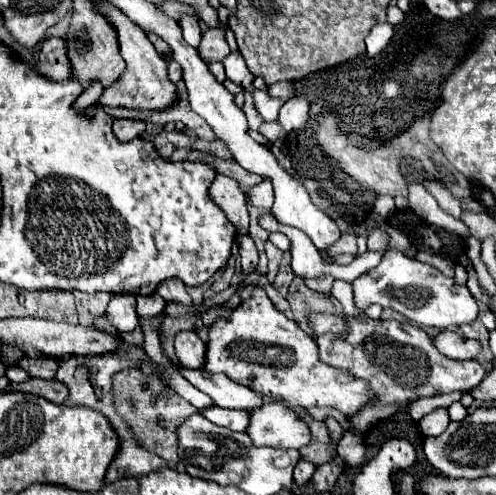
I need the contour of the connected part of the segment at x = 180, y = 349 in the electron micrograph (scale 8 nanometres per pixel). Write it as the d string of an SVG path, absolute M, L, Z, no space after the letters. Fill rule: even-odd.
M178 331L174 337L176 345L176 357L182 367L196 369L204 363L204 353L206 353L206 343L196 335L196 331Z

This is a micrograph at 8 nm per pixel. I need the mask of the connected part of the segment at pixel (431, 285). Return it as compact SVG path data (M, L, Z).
M388 251L382 261L350 281L354 289L354 305L358 311L366 311L370 305L380 305L384 309L394 309L404 315L408 321L426 327L460 327L472 323L478 317L478 305L470 295L468 287L454 287L454 279L442 275L436 267L410 259L398 251Z

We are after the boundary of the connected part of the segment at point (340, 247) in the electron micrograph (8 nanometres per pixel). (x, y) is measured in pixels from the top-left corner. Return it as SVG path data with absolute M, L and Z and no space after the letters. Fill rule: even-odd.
M344 235L340 237L340 241L336 245L332 245L332 251L328 251L330 257L338 255L338 253L348 253L348 255L358 255L358 247L356 247L356 239L352 235Z

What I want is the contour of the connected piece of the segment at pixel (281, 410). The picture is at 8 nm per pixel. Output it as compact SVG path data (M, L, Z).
M266 403L254 409L246 433L254 447L300 449L310 441L306 423L284 403Z

